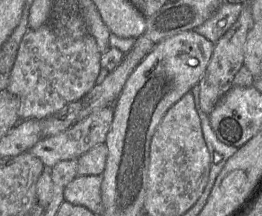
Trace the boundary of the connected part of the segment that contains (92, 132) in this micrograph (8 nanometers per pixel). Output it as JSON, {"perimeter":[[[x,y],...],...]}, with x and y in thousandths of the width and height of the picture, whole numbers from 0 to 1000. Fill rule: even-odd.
{"perimeter":[[[435,481],[378,500],[260,602],[149,648],[115,690],[187,787],[229,745],[298,736],[340,690],[397,662],[435,528]]]}

